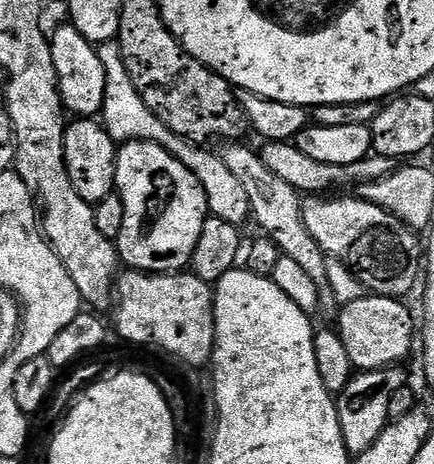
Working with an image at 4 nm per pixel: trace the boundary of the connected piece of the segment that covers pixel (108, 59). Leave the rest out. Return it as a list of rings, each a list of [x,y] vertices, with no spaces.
[[[117,44],[99,45],[97,50],[100,55],[100,63],[104,63],[106,68],[106,86],[104,87],[104,103],[100,121],[105,125],[111,139],[116,143],[155,141],[160,147],[167,149],[180,163],[184,163],[184,167],[188,167],[188,171],[192,171],[192,175],[196,175],[196,179],[206,192],[207,210],[213,216],[224,219],[224,223],[232,223],[239,227],[245,226],[245,221],[249,222],[252,217],[248,195],[244,192],[240,179],[236,179],[236,175],[232,175],[232,171],[228,171],[228,167],[224,167],[221,156],[217,152],[209,153],[206,150],[209,148],[203,147],[201,144],[176,136],[167,125],[160,123],[160,119],[156,119],[156,115],[152,115],[152,111],[148,111],[144,99],[140,99],[140,95],[128,75]]]

